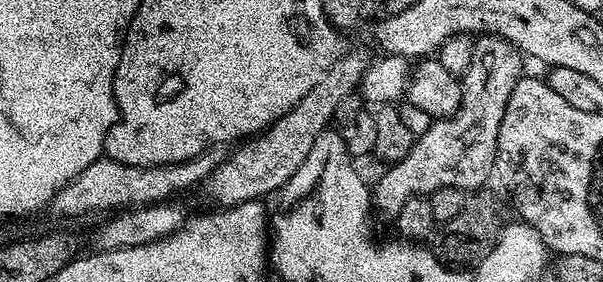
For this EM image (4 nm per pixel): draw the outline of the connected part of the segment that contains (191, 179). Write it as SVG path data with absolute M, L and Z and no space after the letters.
M211 146L198 156L181 160L175 164L157 164L151 168L128 166L124 162L116 162L103 158L92 162L75 180L69 180L61 188L52 201L62 216L80 216L84 212L106 212L111 210L125 210L148 204L160 204L167 201L176 192L201 185L216 170L216 166L224 158L221 147Z

